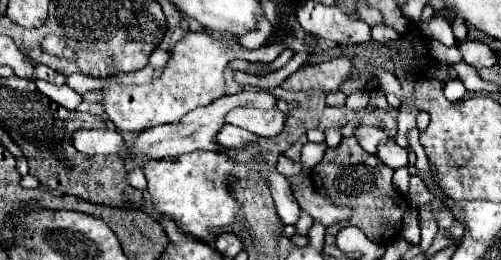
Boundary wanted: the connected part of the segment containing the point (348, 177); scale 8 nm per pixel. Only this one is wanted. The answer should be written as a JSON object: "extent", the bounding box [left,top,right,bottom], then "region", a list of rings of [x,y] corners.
{"extent":[310,138,404,244],"region":[[[342,138],[340,146],[328,148],[322,162],[316,164],[310,172],[314,188],[324,194],[332,204],[352,208],[352,226],[358,226],[368,240],[376,244],[392,242],[402,228],[404,200],[398,200],[396,188],[392,183],[394,170],[381,162],[376,155],[371,155],[358,144],[356,138]]]}

